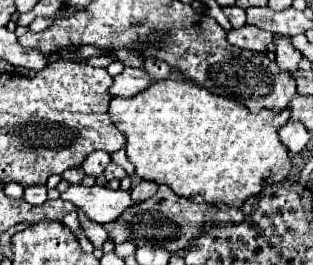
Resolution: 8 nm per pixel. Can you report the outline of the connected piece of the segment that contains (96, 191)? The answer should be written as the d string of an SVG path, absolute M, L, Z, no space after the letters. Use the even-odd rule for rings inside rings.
M82 184L70 186L60 196L62 200L70 200L76 208L84 210L94 222L98 224L110 224L118 216L124 214L124 210L132 208L136 202L130 198L130 192L124 190L110 190L106 186L92 186L86 188Z

